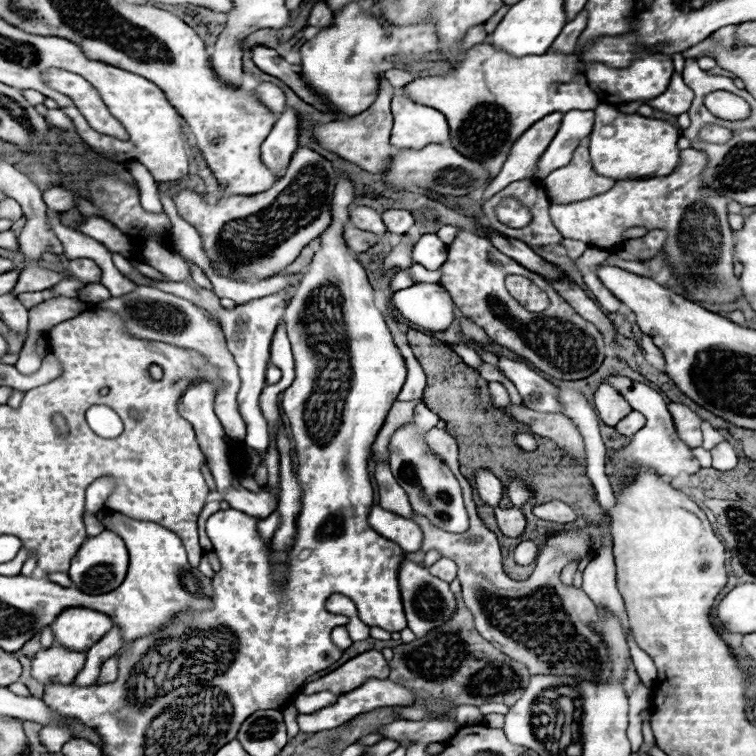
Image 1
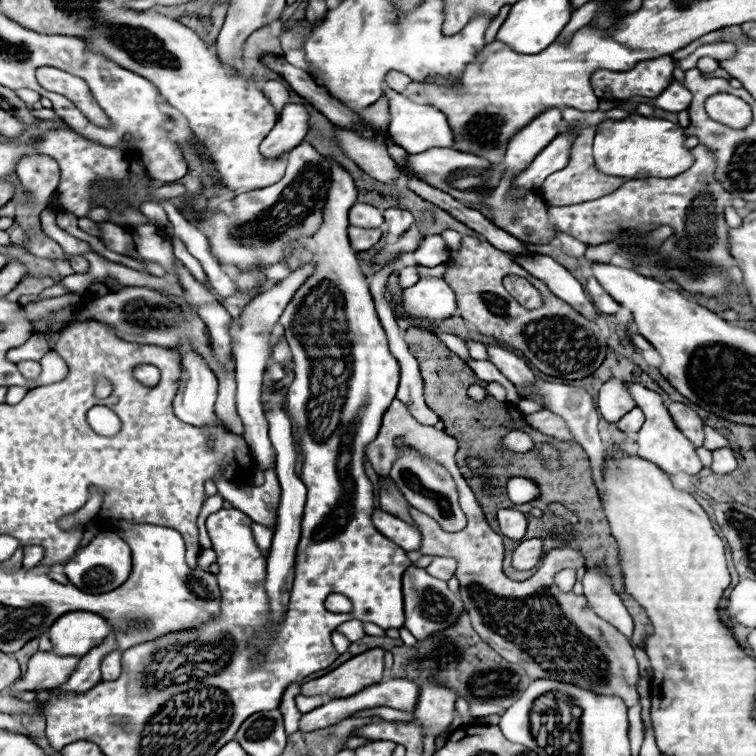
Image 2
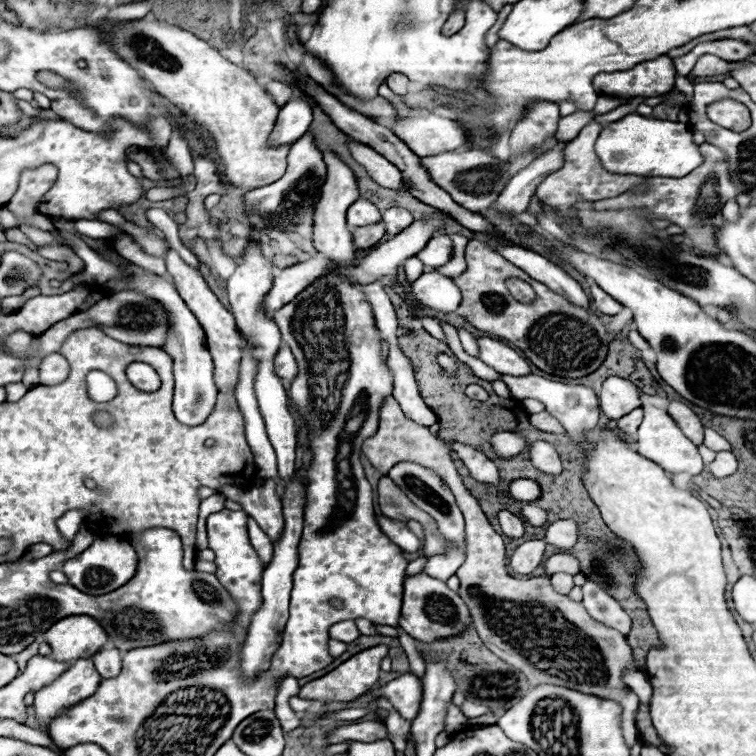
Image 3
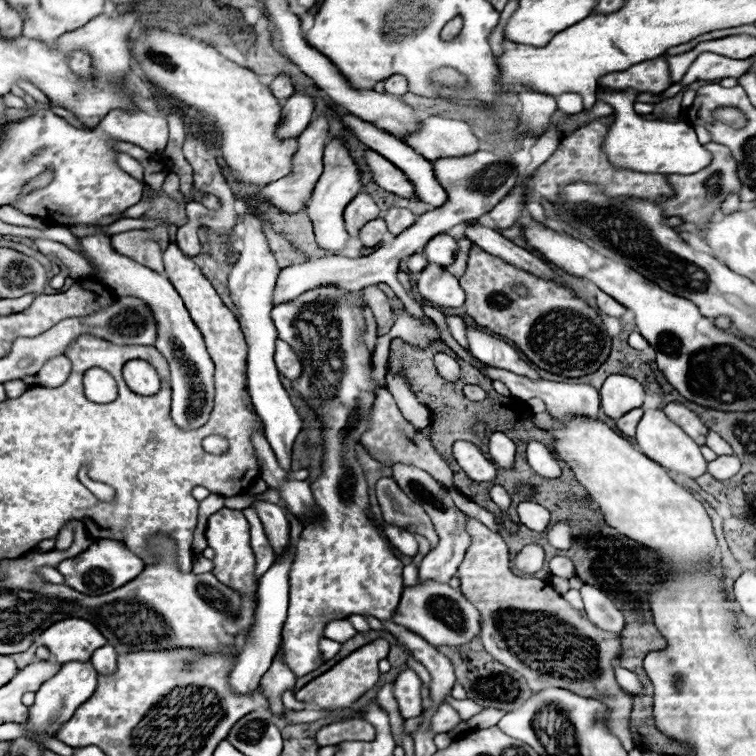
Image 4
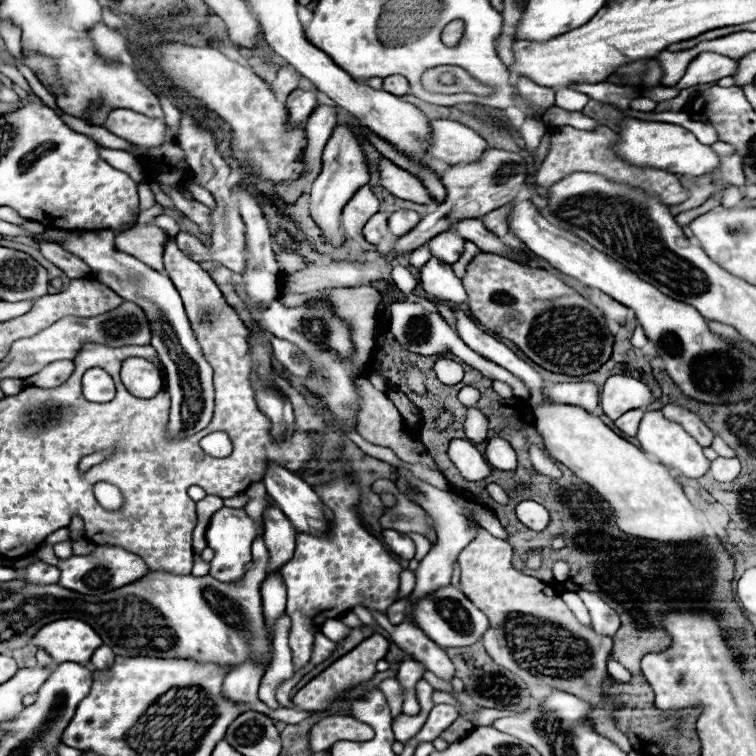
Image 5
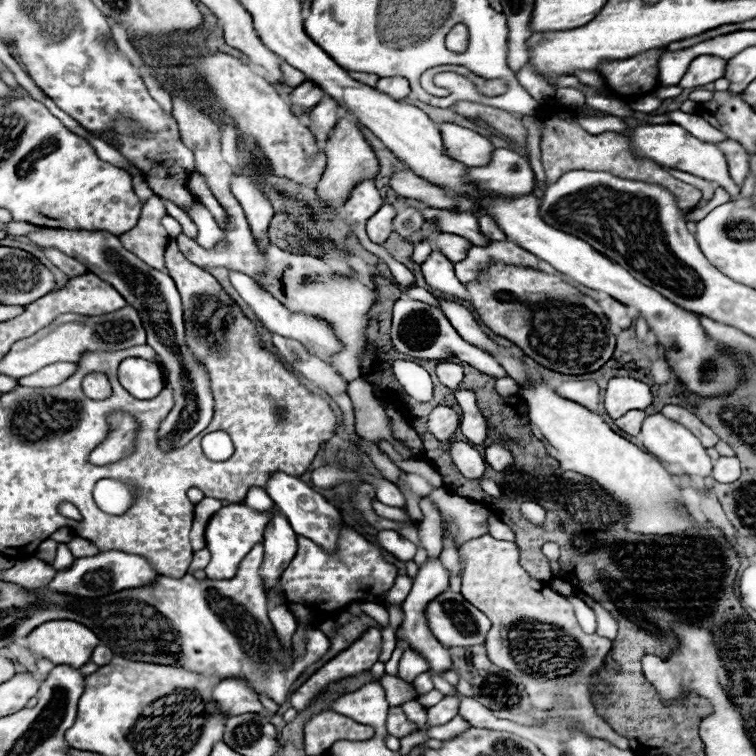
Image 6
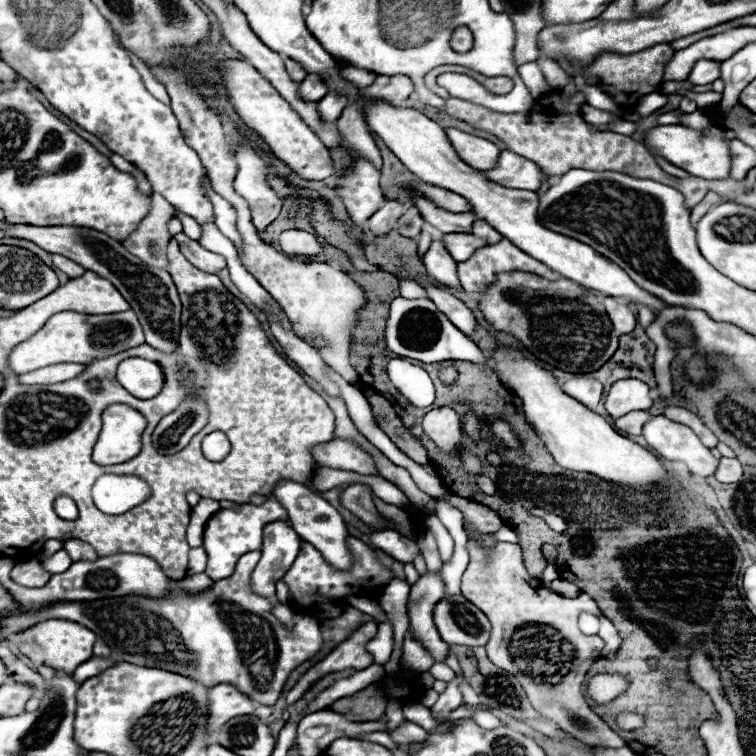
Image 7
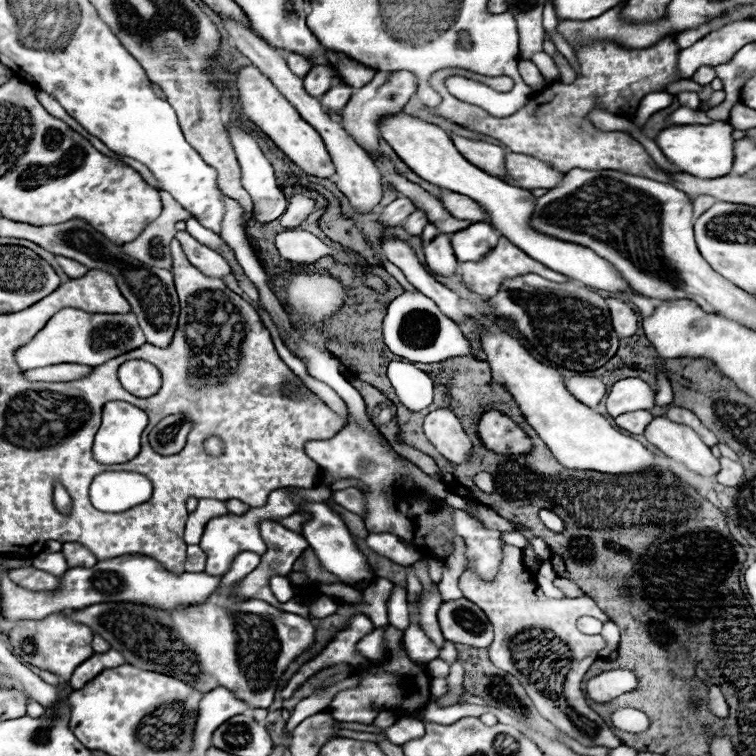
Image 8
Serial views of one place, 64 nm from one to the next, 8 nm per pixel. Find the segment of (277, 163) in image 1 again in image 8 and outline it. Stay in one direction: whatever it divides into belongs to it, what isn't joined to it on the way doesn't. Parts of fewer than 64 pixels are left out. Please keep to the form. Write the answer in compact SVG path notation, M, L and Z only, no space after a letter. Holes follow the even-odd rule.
M318 64L314 66L306 76L304 76L304 88L310 96L320 98L322 94L326 94L336 78L336 70L330 64Z

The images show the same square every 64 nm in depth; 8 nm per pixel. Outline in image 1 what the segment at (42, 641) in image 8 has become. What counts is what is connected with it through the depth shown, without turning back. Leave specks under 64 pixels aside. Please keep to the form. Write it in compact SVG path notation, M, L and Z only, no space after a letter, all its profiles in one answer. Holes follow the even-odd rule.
M68 608L52 622L52 632L56 636L56 644L62 648L86 652L86 648L102 640L102 636L106 636L112 626L114 624L110 616L102 612L88 608Z

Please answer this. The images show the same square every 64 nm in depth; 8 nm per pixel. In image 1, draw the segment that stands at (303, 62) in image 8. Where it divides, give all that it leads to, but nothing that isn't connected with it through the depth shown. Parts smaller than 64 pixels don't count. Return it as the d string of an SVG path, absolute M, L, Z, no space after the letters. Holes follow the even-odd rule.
M262 82L254 92L256 92L258 98L262 98L262 102L266 102L266 106L268 106L272 112L280 114L280 112L286 108L286 96L284 96L282 88L278 88L276 84L272 84L272 82Z

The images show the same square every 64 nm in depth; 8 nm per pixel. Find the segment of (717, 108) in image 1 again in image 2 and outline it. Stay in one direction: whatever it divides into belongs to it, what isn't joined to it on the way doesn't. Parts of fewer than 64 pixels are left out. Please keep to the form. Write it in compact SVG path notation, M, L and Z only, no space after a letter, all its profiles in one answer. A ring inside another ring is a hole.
M716 94L706 100L706 112L712 120L730 126L730 128L746 128L752 120L752 110L750 106L732 94Z

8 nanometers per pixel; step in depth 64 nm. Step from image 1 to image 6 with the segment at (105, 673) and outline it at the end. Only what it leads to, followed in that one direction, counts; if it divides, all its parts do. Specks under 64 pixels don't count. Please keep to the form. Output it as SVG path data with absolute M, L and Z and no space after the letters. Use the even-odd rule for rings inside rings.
M98 644L94 654L92 654L92 662L100 664L100 666L106 666L112 658L114 658L114 652L108 646L104 646L104 644Z

